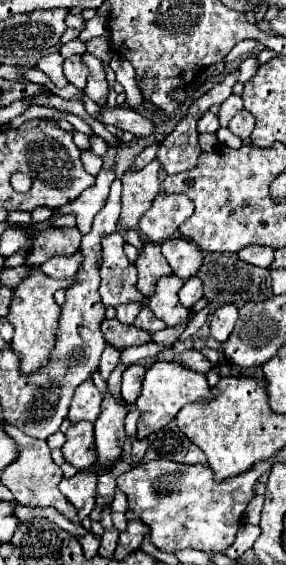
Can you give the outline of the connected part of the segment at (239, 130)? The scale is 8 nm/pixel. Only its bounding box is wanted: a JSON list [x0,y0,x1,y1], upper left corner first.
[228,109,254,139]

